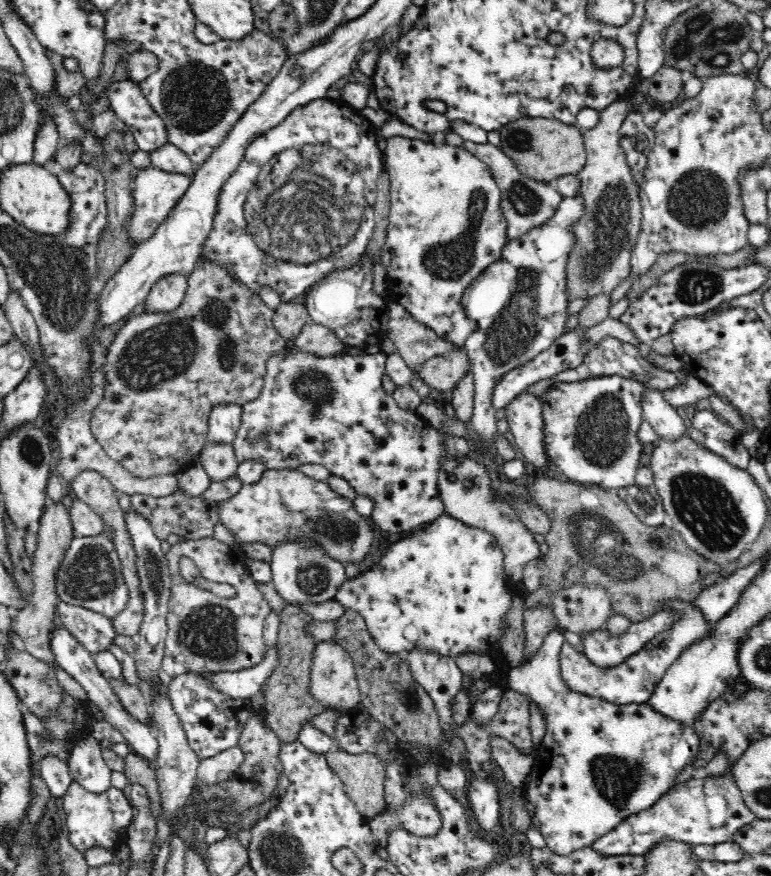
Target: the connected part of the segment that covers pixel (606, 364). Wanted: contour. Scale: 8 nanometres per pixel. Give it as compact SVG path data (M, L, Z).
M613 336L604 337L597 345L593 345L587 351L586 356L582 358L582 361L577 368L556 374L553 377L555 383L582 382L582 380L590 380L590 378L618 375L626 378L634 377L634 379L648 383L652 389L659 391L665 391L682 385L674 373L664 372L664 370L657 368L650 361L638 355L638 348L634 345Z

